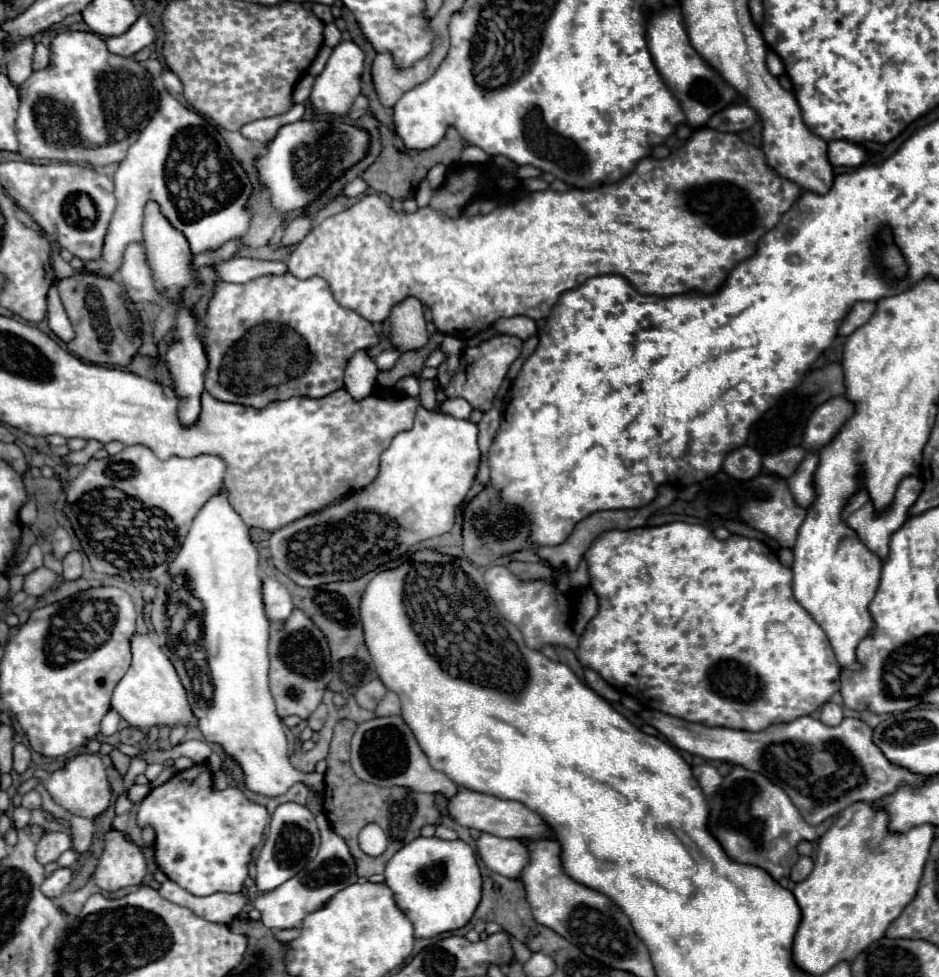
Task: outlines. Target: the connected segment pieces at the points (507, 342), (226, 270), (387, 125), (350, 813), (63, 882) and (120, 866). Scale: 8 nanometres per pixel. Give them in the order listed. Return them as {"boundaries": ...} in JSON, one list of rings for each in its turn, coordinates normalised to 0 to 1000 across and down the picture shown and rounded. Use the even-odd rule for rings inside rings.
{"boundaries":[[[[527,343],[514,351],[510,351],[508,355],[497,355],[491,363],[491,374],[487,378],[487,382],[480,386],[478,394],[472,398],[476,406],[485,408],[485,406],[493,406],[497,408],[506,419],[512,421],[521,421],[527,402],[531,400],[542,374],[553,365],[555,361],[555,347],[546,345],[546,343]]],[[[248,263],[244,267],[237,267],[229,271],[233,286],[244,290],[265,290],[280,281],[304,281],[308,279],[306,269],[299,267],[274,267],[274,265],[259,265]]],[[[365,7],[365,13],[363,17],[367,19],[370,24],[370,32],[374,34],[374,40],[389,52],[391,60],[389,60],[389,73],[387,73],[387,97],[393,99],[393,114],[401,120],[401,124],[406,126],[406,142],[408,142],[408,157],[401,161],[401,165],[391,173],[391,177],[387,179],[387,183],[395,189],[395,193],[401,193],[404,198],[412,198],[416,204],[423,204],[423,206],[431,206],[431,204],[438,204],[442,202],[442,193],[446,191],[446,187],[453,183],[455,175],[465,169],[465,167],[474,167],[474,169],[485,169],[489,167],[489,159],[491,159],[491,153],[493,153],[493,146],[491,146],[491,138],[487,136],[485,130],[478,130],[474,140],[470,142],[468,148],[459,150],[459,153],[450,153],[450,155],[440,155],[440,153],[433,153],[427,144],[427,140],[423,138],[421,134],[421,124],[419,124],[419,110],[408,110],[404,99],[401,99],[401,93],[399,93],[399,87],[397,87],[397,79],[395,79],[395,64],[399,60],[399,50],[397,46],[391,42],[391,38],[384,34],[384,28],[378,19],[378,15]]],[[[361,738],[357,744],[357,754],[353,758],[353,767],[348,773],[348,791],[346,791],[346,814],[344,814],[344,826],[350,842],[355,849],[370,859],[370,865],[374,867],[374,873],[378,875],[380,883],[380,896],[382,898],[395,898],[399,894],[408,894],[412,881],[433,863],[438,863],[442,857],[446,857],[446,851],[450,844],[463,844],[468,838],[468,830],[463,826],[461,814],[459,812],[442,812],[433,810],[431,806],[395,806],[395,801],[387,801],[384,797],[378,795],[372,783],[372,760],[374,752],[378,750],[380,740],[376,738]],[[382,826],[393,826],[393,828],[382,828]],[[401,842],[408,846],[408,851],[414,857],[414,865],[408,875],[395,877],[384,871],[380,863],[382,851],[393,844]]],[[[63,887],[61,892],[56,892],[56,894],[46,902],[44,912],[46,912],[46,916],[50,916],[50,918],[63,918],[63,916],[71,910],[73,902],[76,902],[76,889]]],[[[118,849],[112,855],[112,869],[99,892],[99,902],[108,912],[127,912],[150,906],[157,885],[150,869],[135,859],[133,851]]]]}

